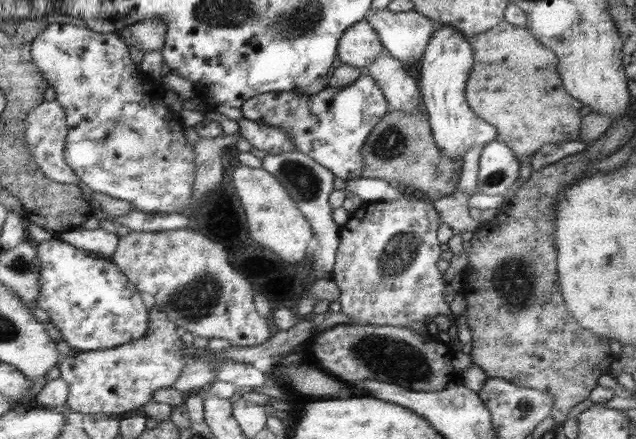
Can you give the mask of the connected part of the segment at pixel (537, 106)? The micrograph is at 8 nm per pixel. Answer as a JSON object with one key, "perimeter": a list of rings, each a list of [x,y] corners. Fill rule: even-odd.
{"perimeter":[[[502,21],[494,28],[467,38],[473,50],[473,63],[465,88],[465,99],[470,108],[497,130],[497,140],[516,153],[520,163],[520,182],[526,184],[532,167],[530,158],[543,146],[579,140],[583,126],[582,106],[563,85],[559,70],[559,57],[543,45],[527,27],[514,26]]]}

